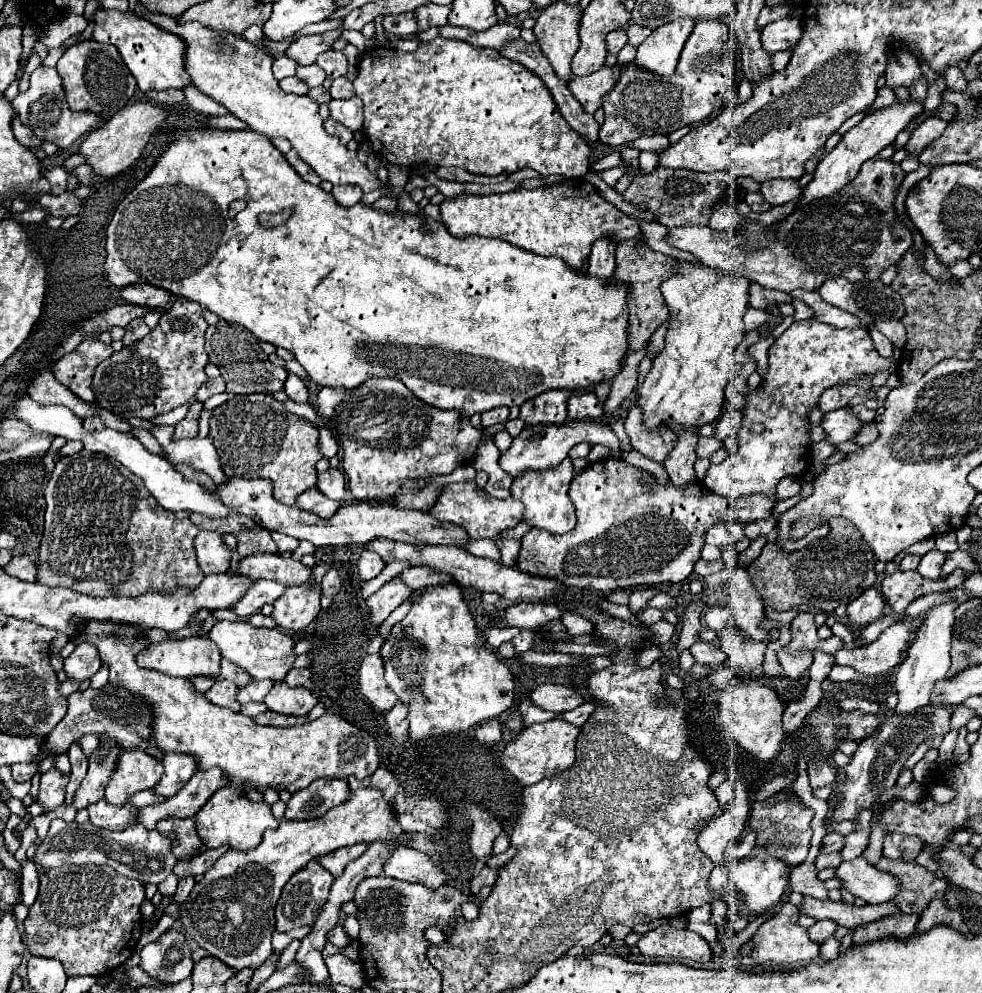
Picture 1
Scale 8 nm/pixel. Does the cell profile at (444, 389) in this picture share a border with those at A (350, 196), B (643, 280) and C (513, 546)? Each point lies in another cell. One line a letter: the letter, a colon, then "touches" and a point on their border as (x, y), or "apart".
A: touches (340, 204)
B: touches (627, 310)
C: apart

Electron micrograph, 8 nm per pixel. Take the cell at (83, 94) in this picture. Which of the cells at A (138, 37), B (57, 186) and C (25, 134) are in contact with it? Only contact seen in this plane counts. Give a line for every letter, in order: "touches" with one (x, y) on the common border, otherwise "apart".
A: touches (121, 58)
B: apart
C: apart

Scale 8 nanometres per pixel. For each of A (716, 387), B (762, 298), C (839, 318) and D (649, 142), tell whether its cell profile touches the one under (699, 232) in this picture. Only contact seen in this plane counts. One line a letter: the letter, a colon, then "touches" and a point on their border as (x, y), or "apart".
A: touches (727, 271)
B: touches (768, 288)
C: touches (804, 289)
D: apart

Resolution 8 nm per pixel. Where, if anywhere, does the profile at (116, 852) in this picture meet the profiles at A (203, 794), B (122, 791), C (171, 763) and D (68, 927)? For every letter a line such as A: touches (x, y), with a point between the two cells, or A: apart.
A: touches (146, 827)
B: apart
C: apart
D: touches (100, 864)

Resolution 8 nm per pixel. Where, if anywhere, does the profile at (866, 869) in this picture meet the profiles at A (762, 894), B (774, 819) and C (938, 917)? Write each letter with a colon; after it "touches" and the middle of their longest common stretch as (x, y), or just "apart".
A: apart
B: apart
C: apart

